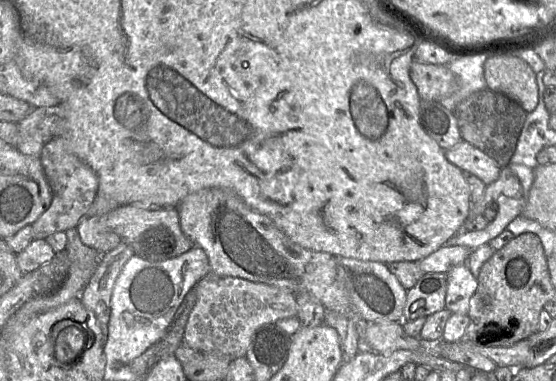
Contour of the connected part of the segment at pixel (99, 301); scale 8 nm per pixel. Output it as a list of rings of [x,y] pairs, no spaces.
[[[122,241],[118,247],[101,255],[89,283],[81,294],[83,305],[94,312],[98,320],[104,335],[104,346],[108,338],[113,287],[122,267],[132,256],[133,250]]]

